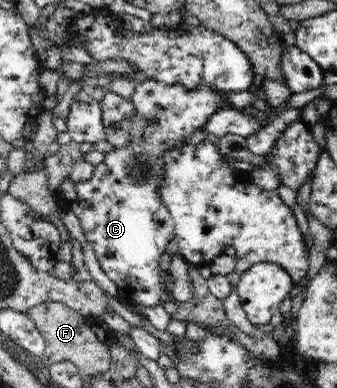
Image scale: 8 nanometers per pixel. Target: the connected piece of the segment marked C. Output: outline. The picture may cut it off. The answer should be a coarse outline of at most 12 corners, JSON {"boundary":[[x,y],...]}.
{"boundary":[[138,83],[140,141],[64,179],[72,211],[123,298],[160,305],[174,219],[166,157],[247,91]]}

